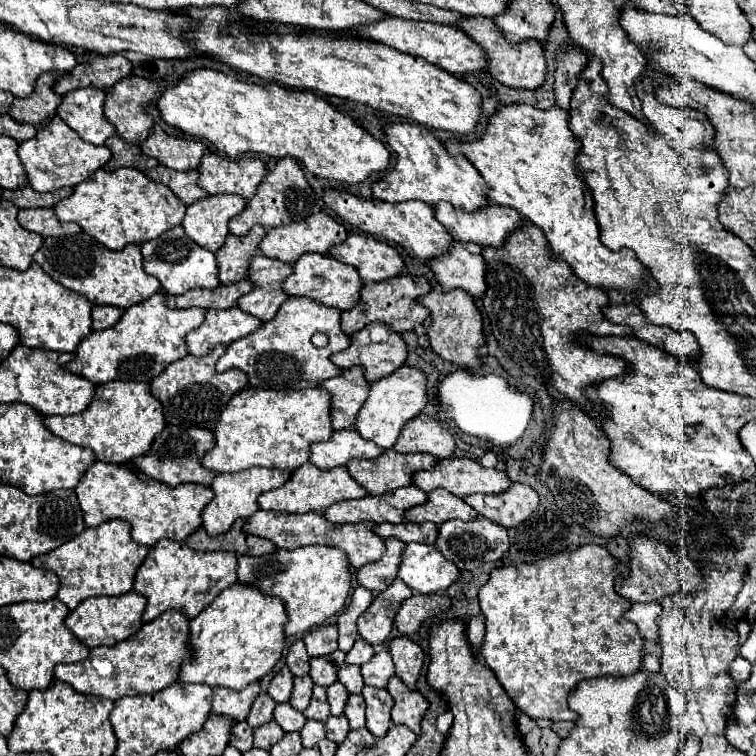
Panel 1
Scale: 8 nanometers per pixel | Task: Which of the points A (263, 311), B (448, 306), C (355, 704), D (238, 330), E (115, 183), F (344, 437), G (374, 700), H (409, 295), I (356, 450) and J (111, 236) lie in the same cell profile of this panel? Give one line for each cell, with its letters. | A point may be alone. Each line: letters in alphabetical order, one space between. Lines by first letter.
A
B
C
D
E J
F I
G
H

